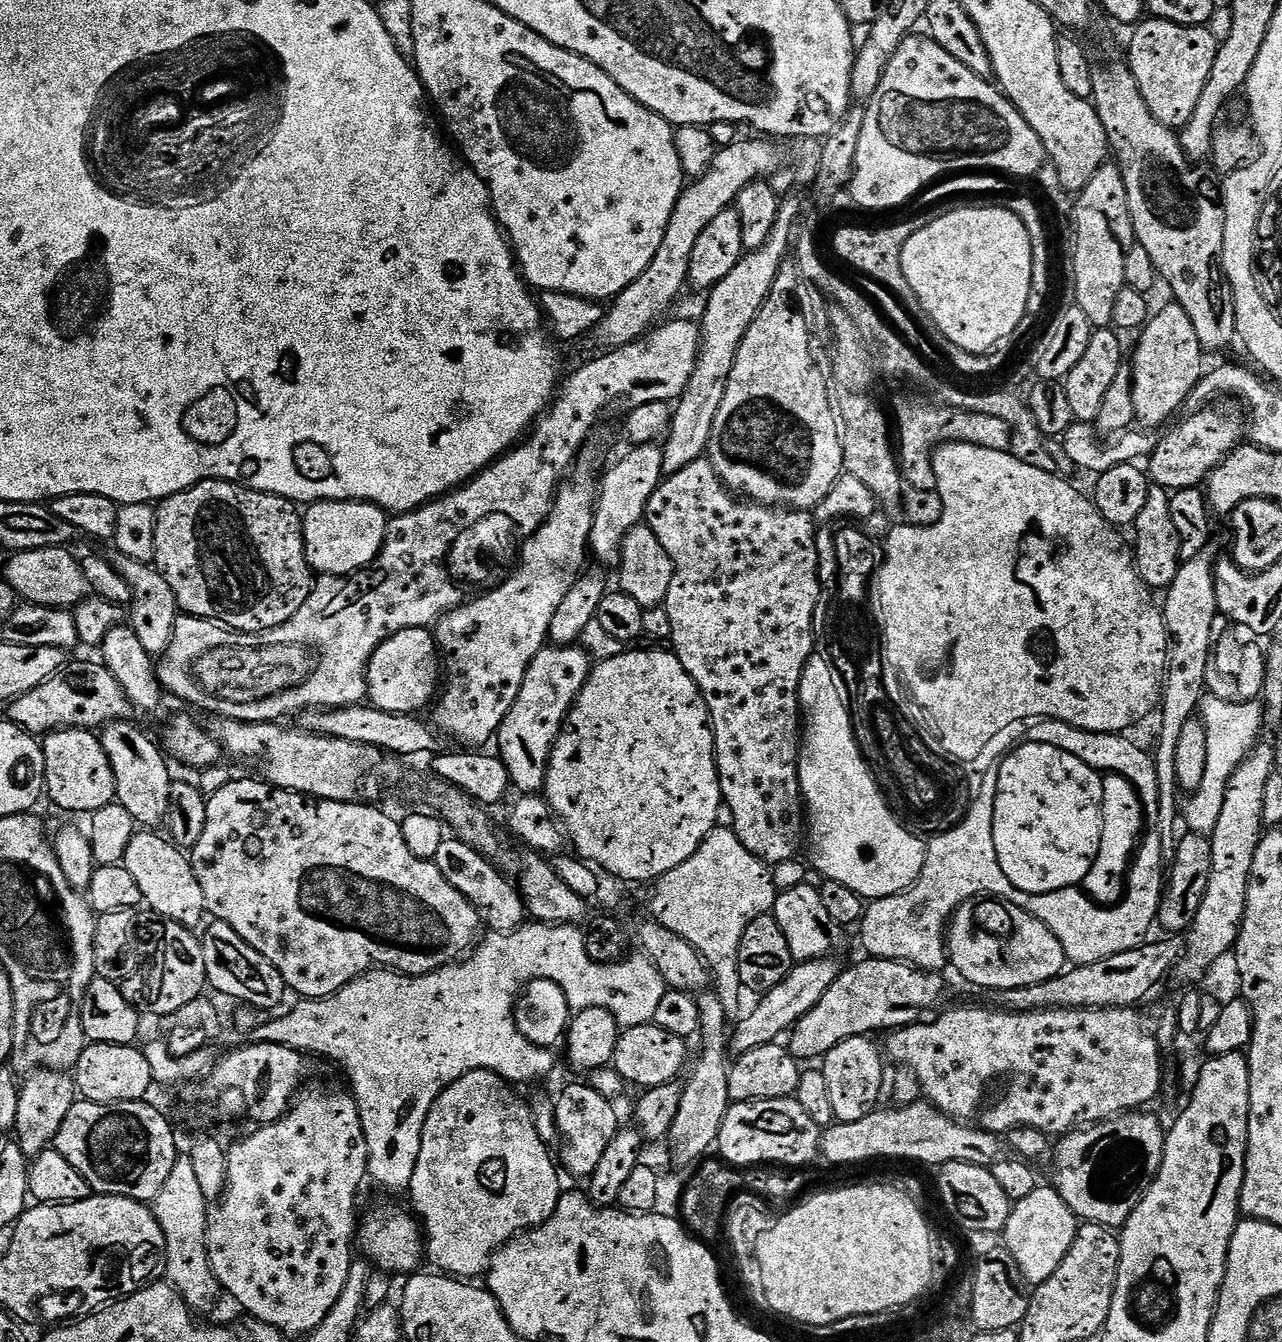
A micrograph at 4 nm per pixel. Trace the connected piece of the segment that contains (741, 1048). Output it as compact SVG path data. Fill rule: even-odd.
M836 958L822 960L802 960L793 963L790 974L778 982L778 986L763 993L760 1000L753 1006L752 1012L748 1012L740 1020L740 1025L733 1027L730 1032L730 1048L736 1056L746 1054L763 1044L775 1044L785 1034L791 1033L793 1026L814 1006L818 1006L822 994L834 986L842 971L842 964ZM784 1032L784 1033L783 1033ZM780 1035L782 1035L780 1037Z

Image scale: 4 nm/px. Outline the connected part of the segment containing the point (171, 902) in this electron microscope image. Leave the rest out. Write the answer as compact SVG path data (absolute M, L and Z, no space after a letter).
M156 830L137 831L136 836L130 838L130 846L126 846L123 866L130 870L134 882L138 882L144 904L152 907L160 918L173 920L193 930L201 927L200 919L206 916L202 886L198 886L191 859L171 840Z

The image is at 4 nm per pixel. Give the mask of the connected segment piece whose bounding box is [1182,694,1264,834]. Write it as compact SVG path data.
M1208 694L1200 701L1198 716L1206 726L1206 778L1199 792L1183 801L1182 820L1188 823L1188 832L1211 834L1218 826L1218 814L1222 814L1222 802L1234 770L1257 747L1260 732L1262 736L1264 705L1259 699L1235 704Z

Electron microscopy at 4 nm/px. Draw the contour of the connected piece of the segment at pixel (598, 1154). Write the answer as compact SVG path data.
M588 1082L570 1085L561 1094L560 1101L555 1101L556 1130L559 1139L564 1139L564 1153L558 1156L558 1160L565 1173L568 1171L572 1176L590 1178L594 1170L598 1170L598 1161L602 1159L602 1154L606 1154L606 1146L610 1146L622 1127L616 1106L613 1101L598 1094L598 1090L594 1090Z

